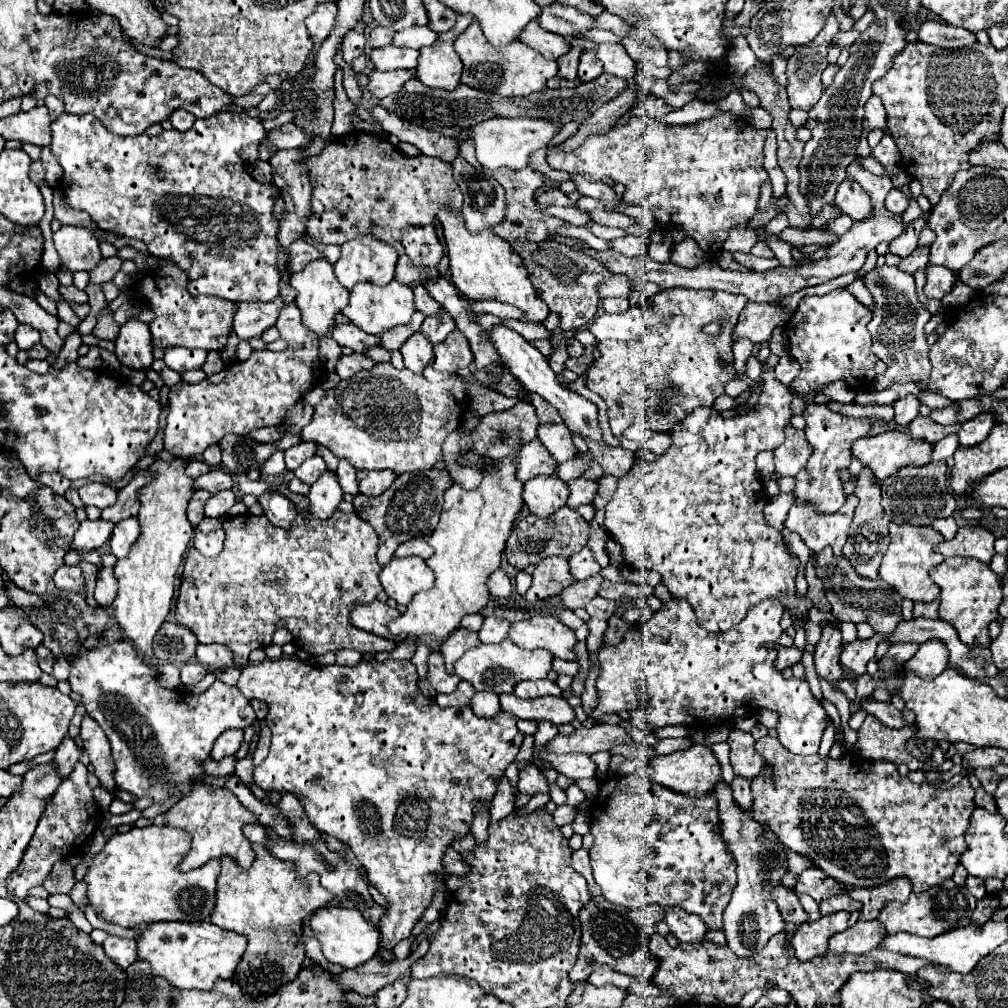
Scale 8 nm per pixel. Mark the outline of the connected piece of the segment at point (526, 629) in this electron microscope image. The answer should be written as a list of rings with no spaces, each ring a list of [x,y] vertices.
[[[533,616],[527,620],[511,622],[509,638],[519,648],[527,648],[527,650],[545,648],[555,658],[577,660],[573,650],[577,638],[573,630],[561,624],[555,616]]]

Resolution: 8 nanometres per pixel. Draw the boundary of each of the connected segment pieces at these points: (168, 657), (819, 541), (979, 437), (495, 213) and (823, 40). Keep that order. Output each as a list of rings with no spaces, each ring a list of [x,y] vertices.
[[[165,622],[161,630],[155,634],[153,650],[155,658],[159,658],[161,662],[183,664],[195,656],[195,646],[197,638],[191,630],[175,622]]]
[[[853,494],[847,496],[847,502],[839,510],[839,514],[817,514],[813,506],[793,504],[787,514],[785,526],[797,532],[811,550],[823,550],[825,546],[831,546],[835,556],[841,556],[841,548],[847,542],[847,528],[853,520],[855,506],[857,498]]]
[[[977,414],[977,418],[971,418],[965,422],[959,430],[959,444],[961,446],[975,446],[987,438],[987,434],[993,428],[993,414]]]
[[[457,156],[451,162],[455,180],[463,192],[463,216],[469,230],[483,230],[487,226],[497,226],[505,218],[505,190],[503,186],[475,170],[465,158]]]
[[[831,14],[813,42],[795,46],[787,62],[787,94],[791,108],[813,108],[823,94],[821,72],[827,66],[827,48],[837,32],[839,22]]]

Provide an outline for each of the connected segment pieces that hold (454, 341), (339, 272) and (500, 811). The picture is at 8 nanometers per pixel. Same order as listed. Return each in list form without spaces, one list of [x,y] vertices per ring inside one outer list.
[[[453,330],[453,334],[445,338],[445,342],[433,348],[431,366],[439,372],[457,372],[461,368],[467,368],[471,362],[473,352],[469,348],[467,338],[459,330]]]
[[[361,234],[361,238],[341,246],[341,256],[335,262],[335,276],[347,290],[361,280],[383,286],[395,278],[395,264],[397,252],[393,252],[393,246],[373,238],[373,234]]]
[[[503,778],[499,786],[501,786],[497,790],[499,794],[491,802],[491,822],[499,822],[499,820],[507,818],[515,810],[515,804],[513,804],[515,802],[515,792],[513,792],[511,784],[507,782],[507,778]]]

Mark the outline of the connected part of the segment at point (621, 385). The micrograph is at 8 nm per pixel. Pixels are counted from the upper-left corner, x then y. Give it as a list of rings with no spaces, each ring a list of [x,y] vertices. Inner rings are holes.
[[[667,288],[651,298],[651,305],[641,308],[645,326],[639,338],[630,342],[601,342],[601,358],[593,362],[587,372],[587,388],[599,394],[607,402],[607,414],[611,420],[621,420],[621,424],[645,422],[649,430],[671,432],[685,416],[691,414],[697,406],[713,406],[715,398],[723,394],[727,380],[735,378],[731,366],[731,330],[737,324],[739,312],[747,304],[747,298],[741,294],[729,294],[719,290],[681,290]],[[709,322],[721,322],[721,332],[711,336],[705,334],[703,326]],[[721,360],[727,360],[729,366],[721,366]]]

